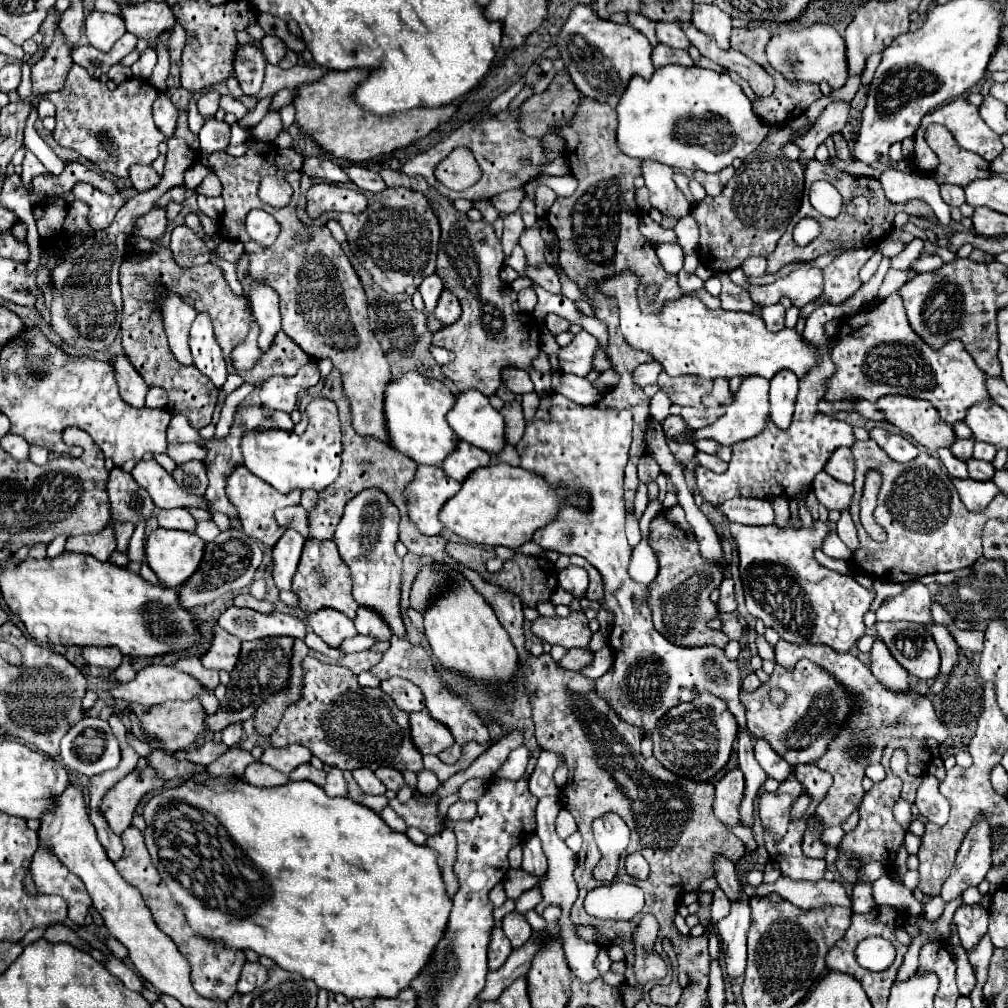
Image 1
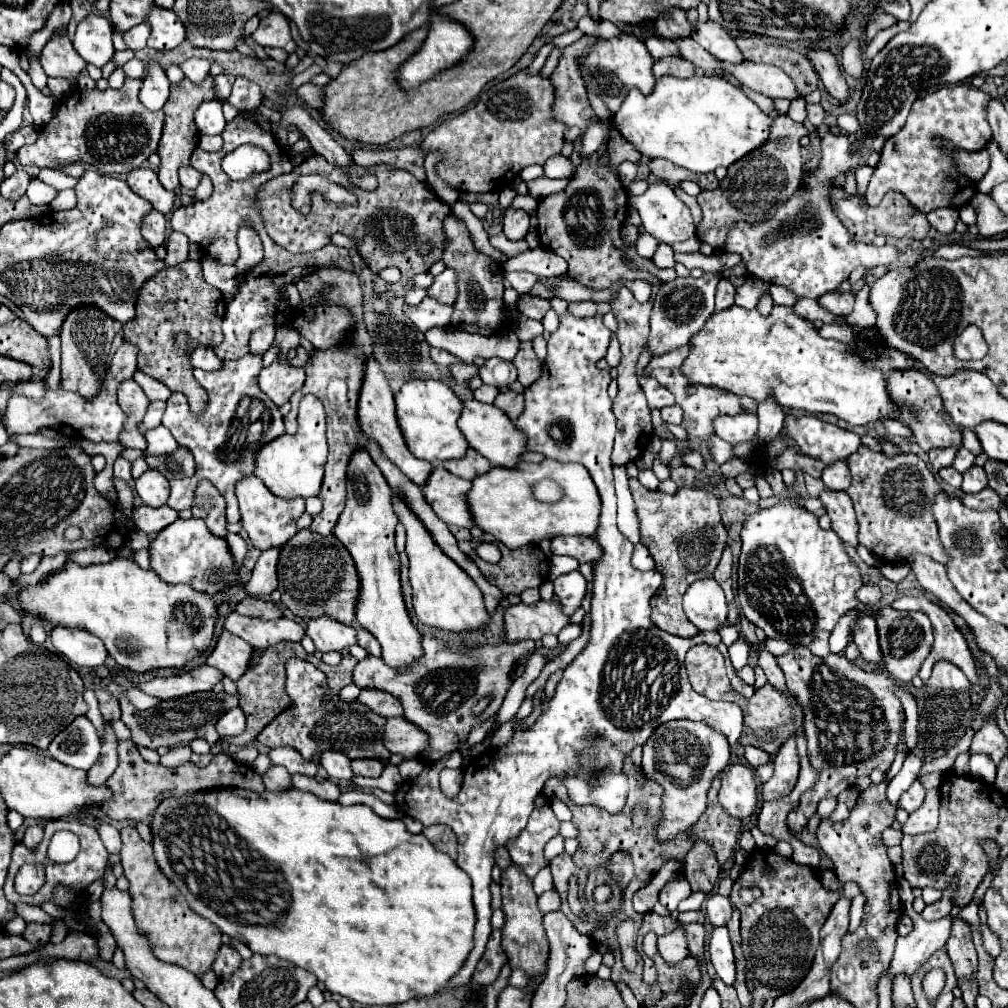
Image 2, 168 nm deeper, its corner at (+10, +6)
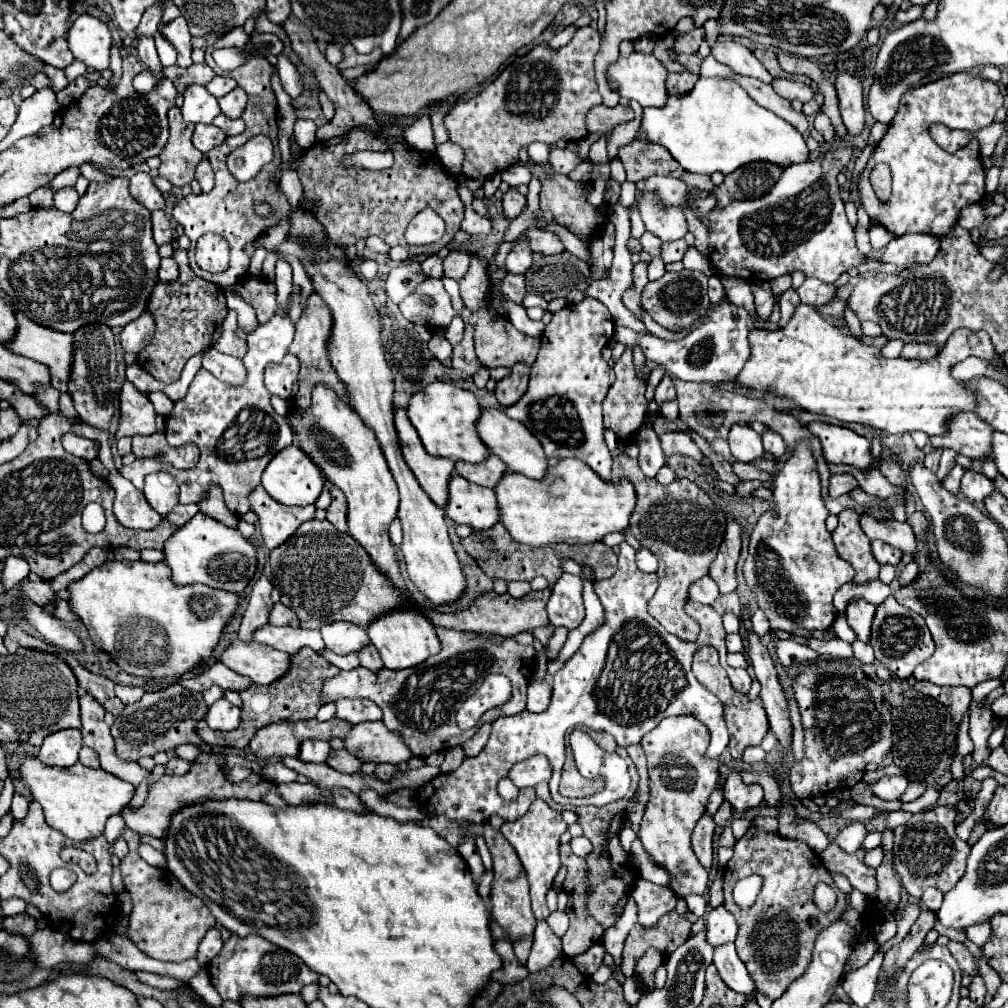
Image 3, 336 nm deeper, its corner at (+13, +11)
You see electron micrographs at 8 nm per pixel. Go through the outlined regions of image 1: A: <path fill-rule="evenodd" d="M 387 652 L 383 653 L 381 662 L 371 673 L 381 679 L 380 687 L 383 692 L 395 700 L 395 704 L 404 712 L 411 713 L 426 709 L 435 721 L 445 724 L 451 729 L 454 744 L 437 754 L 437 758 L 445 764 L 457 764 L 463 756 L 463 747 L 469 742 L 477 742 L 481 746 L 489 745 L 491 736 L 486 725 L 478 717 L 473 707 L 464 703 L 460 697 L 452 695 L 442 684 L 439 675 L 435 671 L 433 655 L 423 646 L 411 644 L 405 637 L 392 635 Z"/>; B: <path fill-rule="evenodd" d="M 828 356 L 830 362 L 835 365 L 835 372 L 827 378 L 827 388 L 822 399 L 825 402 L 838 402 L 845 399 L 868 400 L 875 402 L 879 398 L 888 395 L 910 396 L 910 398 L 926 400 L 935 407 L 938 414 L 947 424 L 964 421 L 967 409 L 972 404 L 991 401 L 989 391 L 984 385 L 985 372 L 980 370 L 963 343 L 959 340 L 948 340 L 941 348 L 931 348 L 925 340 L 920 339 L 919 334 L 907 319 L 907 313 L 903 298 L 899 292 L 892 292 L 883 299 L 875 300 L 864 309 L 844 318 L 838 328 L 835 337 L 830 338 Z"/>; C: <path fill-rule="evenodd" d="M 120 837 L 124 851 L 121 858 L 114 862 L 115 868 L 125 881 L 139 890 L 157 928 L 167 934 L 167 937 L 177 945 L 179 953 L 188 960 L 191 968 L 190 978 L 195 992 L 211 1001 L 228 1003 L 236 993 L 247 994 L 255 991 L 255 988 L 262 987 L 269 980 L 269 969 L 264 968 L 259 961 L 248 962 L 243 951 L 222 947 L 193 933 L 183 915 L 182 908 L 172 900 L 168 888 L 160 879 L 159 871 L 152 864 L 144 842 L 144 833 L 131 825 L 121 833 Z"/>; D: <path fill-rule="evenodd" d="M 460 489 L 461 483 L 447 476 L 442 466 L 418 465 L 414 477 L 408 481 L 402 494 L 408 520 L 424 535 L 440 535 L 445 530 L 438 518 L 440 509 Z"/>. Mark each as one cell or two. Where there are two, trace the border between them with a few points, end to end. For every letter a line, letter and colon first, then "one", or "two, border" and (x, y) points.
A: two, border (381, 681), (386, 677), (394, 675), (410, 679), (422, 691), (426, 708)
B: one
C: two, border (247, 962), (243, 965), (236, 984), (238, 992)
D: one

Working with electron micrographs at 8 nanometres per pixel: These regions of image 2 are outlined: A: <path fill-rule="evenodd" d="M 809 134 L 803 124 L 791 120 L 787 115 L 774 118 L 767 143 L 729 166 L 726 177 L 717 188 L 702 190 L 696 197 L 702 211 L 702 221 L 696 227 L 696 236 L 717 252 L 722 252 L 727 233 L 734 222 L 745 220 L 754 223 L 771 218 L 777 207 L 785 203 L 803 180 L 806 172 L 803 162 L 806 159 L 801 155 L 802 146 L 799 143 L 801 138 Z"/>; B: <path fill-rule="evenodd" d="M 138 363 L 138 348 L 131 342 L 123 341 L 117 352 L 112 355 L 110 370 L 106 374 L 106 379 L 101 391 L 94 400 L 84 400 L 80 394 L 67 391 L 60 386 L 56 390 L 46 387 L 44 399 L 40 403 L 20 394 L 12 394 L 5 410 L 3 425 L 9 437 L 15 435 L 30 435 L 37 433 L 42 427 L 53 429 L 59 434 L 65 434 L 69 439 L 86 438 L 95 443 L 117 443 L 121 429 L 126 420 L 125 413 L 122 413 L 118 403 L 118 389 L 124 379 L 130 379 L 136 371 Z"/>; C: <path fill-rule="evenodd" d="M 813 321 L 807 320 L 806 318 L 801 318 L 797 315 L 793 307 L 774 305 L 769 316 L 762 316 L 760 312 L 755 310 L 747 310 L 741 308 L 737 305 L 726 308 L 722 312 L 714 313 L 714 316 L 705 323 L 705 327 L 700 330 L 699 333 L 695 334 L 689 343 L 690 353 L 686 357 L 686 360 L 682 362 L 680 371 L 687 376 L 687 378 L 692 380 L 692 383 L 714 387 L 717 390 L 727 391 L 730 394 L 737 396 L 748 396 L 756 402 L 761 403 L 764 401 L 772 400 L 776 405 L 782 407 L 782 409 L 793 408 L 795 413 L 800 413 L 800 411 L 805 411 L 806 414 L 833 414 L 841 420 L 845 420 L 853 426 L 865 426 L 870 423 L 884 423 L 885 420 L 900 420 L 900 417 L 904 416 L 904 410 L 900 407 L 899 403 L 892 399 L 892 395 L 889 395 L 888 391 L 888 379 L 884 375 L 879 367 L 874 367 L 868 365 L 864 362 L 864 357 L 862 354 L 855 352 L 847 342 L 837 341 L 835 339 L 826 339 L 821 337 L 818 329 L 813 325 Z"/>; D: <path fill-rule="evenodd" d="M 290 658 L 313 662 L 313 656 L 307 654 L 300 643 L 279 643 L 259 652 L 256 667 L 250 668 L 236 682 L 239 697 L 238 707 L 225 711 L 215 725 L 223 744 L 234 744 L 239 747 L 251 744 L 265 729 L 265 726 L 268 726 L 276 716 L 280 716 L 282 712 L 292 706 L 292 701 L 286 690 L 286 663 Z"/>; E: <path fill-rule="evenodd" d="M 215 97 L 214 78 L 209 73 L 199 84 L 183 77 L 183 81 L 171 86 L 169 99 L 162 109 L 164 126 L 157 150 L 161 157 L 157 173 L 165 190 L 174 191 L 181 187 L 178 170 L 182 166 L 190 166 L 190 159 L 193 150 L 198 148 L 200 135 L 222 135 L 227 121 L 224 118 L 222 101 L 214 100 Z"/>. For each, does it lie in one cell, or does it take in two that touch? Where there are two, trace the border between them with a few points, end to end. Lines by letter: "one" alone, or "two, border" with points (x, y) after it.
A: one
B: one
C: one
D: two, border (238, 706), (245, 716), (245, 726), (237, 735), (225, 736), (221, 740)
E: two, border (213, 99), (206, 99), (193, 111), (193, 120), (199, 135)

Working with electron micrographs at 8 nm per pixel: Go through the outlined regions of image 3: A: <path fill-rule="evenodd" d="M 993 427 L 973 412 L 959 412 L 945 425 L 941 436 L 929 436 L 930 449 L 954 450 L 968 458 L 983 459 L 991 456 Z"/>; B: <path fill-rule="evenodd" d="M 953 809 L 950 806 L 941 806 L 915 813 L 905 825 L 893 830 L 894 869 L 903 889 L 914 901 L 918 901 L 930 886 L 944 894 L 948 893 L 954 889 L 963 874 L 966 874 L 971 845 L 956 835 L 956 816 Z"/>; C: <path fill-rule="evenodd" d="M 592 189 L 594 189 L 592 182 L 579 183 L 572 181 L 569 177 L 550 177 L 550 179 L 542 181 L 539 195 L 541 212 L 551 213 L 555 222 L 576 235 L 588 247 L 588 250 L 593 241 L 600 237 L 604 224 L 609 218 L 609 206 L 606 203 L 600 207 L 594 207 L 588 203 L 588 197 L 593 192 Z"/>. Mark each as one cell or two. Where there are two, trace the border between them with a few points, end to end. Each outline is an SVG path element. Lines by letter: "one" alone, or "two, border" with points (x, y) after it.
A: one
B: one
C: one

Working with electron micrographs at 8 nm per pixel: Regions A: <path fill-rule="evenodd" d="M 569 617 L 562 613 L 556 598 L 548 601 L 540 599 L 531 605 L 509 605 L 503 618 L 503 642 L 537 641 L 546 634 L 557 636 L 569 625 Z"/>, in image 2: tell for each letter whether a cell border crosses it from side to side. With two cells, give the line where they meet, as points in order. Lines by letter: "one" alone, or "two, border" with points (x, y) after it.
A: one

